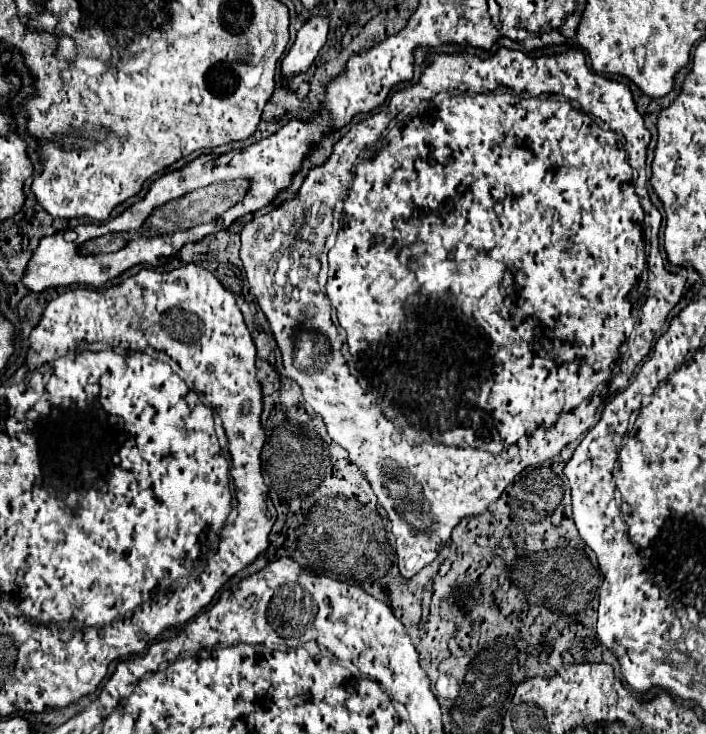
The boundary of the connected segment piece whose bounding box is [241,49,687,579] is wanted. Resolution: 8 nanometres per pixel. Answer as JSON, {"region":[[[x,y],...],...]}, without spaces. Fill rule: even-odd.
{"region":[[[499,49],[499,51],[497,51],[497,53],[495,53],[495,55],[493,55],[493,57],[491,57],[491,59],[489,59],[489,65],[481,65],[481,61],[483,61],[483,59],[479,59],[479,57],[475,57],[475,55],[467,55],[467,53],[463,53],[463,55],[431,55],[431,65],[425,65],[425,67],[423,67],[423,77],[421,77],[421,83],[419,83],[419,85],[415,85],[415,87],[413,87],[413,89],[407,89],[407,91],[405,91],[405,93],[401,93],[401,97],[399,97],[399,95],[397,95],[397,97],[395,97],[395,95],[393,95],[393,97],[391,97],[391,101],[389,101],[389,105],[387,105],[387,107],[385,107],[385,109],[383,109],[383,111],[381,111],[381,113],[377,113],[377,115],[373,115],[373,117],[369,117],[369,119],[365,119],[365,121],[361,121],[361,123],[357,123],[357,125],[352,125],[352,126],[351,126],[351,129],[349,129],[349,131],[347,131],[347,135],[343,135],[343,139],[341,139],[341,141],[337,141],[337,145],[335,145],[335,147],[333,147],[333,153],[331,153],[331,157],[329,157],[329,159],[327,159],[327,163],[325,163],[325,165],[321,165],[321,167],[315,167],[315,169],[311,169],[311,171],[309,171],[309,175],[307,175],[307,179],[305,179],[305,181],[303,181],[303,187],[301,187],[301,191],[299,191],[299,193],[297,193],[297,197],[295,197],[295,199],[291,199],[291,201],[285,201],[285,203],[283,203],[283,205],[279,205],[279,207],[275,207],[275,209],[273,209],[273,211],[271,211],[271,213],[267,213],[267,215],[261,215],[261,217],[255,217],[255,219],[253,219],[253,221],[249,221],[249,223],[247,223],[247,225],[245,225],[245,227],[243,227],[243,231],[241,231],[241,261],[243,261],[243,265],[245,265],[245,277],[247,277],[247,281],[249,281],[249,285],[251,285],[251,291],[253,291],[253,295],[255,295],[255,299],[257,299],[257,305],[259,305],[259,307],[261,307],[261,311],[263,311],[263,313],[265,313],[265,317],[267,317],[267,321],[269,321],[269,325],[271,325],[271,329],[273,329],[273,333],[275,333],[275,339],[277,339],[277,345],[279,345],[279,349],[281,349],[281,355],[283,355],[283,367],[285,367],[285,373],[287,373],[287,377],[291,377],[291,379],[295,379],[295,381],[297,381],[297,383],[299,383],[299,387],[301,387],[301,389],[303,389],[303,397],[305,397],[305,401],[307,401],[307,403],[309,403],[309,405],[311,405],[311,407],[313,407],[313,409],[315,409],[315,413],[319,413],[319,415],[321,415],[321,417],[323,417],[323,421],[325,421],[325,425],[327,425],[327,431],[329,431],[329,437],[331,437],[331,439],[333,439],[333,441],[335,441],[335,443],[337,443],[337,445],[341,445],[341,447],[345,447],[345,449],[347,449],[347,451],[349,451],[349,457],[351,457],[351,461],[353,461],[353,463],[357,463],[357,465],[359,465],[359,467],[361,467],[361,469],[363,469],[363,471],[365,471],[365,475],[367,475],[367,479],[369,479],[369,483],[371,483],[371,487],[373,487],[373,491],[375,491],[375,495],[377,495],[377,499],[379,499],[379,505],[381,505],[381,507],[383,507],[383,509],[385,509],[385,511],[387,511],[387,515],[389,515],[389,519],[391,519],[391,529],[393,529],[393,535],[395,535],[395,539],[397,539],[397,543],[395,543],[395,553],[397,553],[397,567],[399,567],[399,573],[401,573],[401,575],[403,575],[403,577],[405,577],[405,579],[411,579],[411,577],[413,577],[413,575],[415,575],[415,573],[419,573],[419,571],[421,571],[421,569],[423,569],[423,567],[425,567],[425,565],[429,565],[429,563],[431,563],[431,561],[435,561],[435,557],[437,557],[437,555],[439,555],[439,551],[441,551],[441,549],[443,549],[443,545],[445,545],[445,541],[447,541],[447,539],[449,539],[449,535],[451,535],[451,531],[453,531],[453,527],[455,527],[455,525],[457,525],[457,523],[459,523],[459,521],[461,521],[461,519],[463,519],[463,517],[469,517],[469,515],[477,515],[477,513],[485,513],[485,511],[487,511],[487,507],[489,507],[489,505],[491,505],[491,503],[493,503],[493,501],[497,501],[497,499],[499,499],[499,497],[501,497],[501,493],[503,493],[503,489],[505,489],[505,487],[507,487],[507,485],[509,485],[509,483],[511,483],[511,481],[513,481],[513,479],[515,479],[515,475],[519,475],[519,473],[521,473],[521,471],[523,471],[523,469],[525,469],[525,467],[529,467],[529,465],[541,465],[541,463],[543,463],[543,461],[547,461],[547,459],[551,459],[551,457],[555,457],[555,455],[559,455],[559,451],[561,451],[561,449],[563,449],[563,447],[565,447],[565,445],[567,445],[567,443],[571,443],[571,441],[575,441],[575,439],[579,439],[579,437],[581,437],[581,435],[583,435],[583,433],[587,433],[587,431],[589,431],[589,429],[591,429],[591,427],[593,427],[593,425],[595,425],[595,423],[597,423],[597,417],[599,417],[599,407],[601,407],[601,403],[603,403],[603,401],[605,401],[605,397],[601,397],[601,395],[599,395],[599,389],[597,389],[597,387],[599,387],[599,385],[603,385],[603,383],[607,383],[607,381],[609,381],[609,379],[611,379],[611,377],[613,377],[613,369],[615,369],[615,365],[617,365],[617,363],[619,363],[619,361],[621,361],[621,358],[622,358],[622,356],[623,356],[623,352],[624,352],[624,349],[625,349],[625,347],[626,347],[626,346],[625,346],[625,345],[627,345],[627,341],[628,341],[628,337],[629,337],[629,335],[631,335],[631,331],[633,331],[633,325],[635,325],[635,319],[637,319],[637,313],[639,313],[639,307],[641,307],[641,321],[639,321],[639,323],[637,323],[637,329],[635,329],[635,331],[633,331],[633,337],[631,337],[631,339],[629,339],[629,357],[625,357],[625,361],[623,361],[623,363],[622,363],[622,364],[621,364],[621,367],[620,367],[620,371],[621,371],[621,373],[622,373],[622,374],[625,374],[625,375],[627,375],[627,376],[629,376],[629,377],[630,377],[630,376],[631,376],[631,374],[632,374],[632,372],[633,372],[633,370],[634,370],[634,368],[635,368],[635,367],[637,367],[637,365],[639,365],[639,363],[641,363],[641,359],[643,359],[643,357],[645,357],[645,355],[647,355],[647,353],[649,353],[649,349],[651,349],[651,341],[653,341],[653,339],[657,339],[657,337],[659,337],[659,331],[661,331],[661,327],[663,327],[663,323],[665,323],[665,319],[667,319],[667,315],[669,315],[669,311],[671,311],[671,309],[673,309],[673,307],[675,307],[675,305],[677,305],[677,303],[679,303],[679,299],[681,299],[681,293],[683,293],[683,287],[685,287],[685,281],[687,281],[687,269],[685,269],[685,267],[681,267],[681,269],[679,269],[679,271],[677,271],[677,269],[671,269],[671,267],[667,267],[667,263],[665,263],[665,261],[663,261],[663,257],[661,257],[661,253],[659,253],[659,251],[653,251],[653,245],[659,245],[659,241],[657,241],[657,231],[659,231],[659,225],[661,225],[661,215],[659,215],[659,211],[657,211],[657,209],[655,209],[655,207],[653,207],[653,205],[652,205],[652,202],[650,202],[650,198],[649,198],[649,195],[648,195],[648,193],[647,193],[647,188],[646,188],[646,185],[647,185],[647,182],[648,182],[648,178],[647,178],[647,174],[646,174],[646,170],[645,170],[645,169],[646,169],[646,153],[647,153],[647,145],[649,145],[649,131],[647,131],[647,127],[645,127],[645,125],[643,125],[643,117],[641,117],[641,115],[639,115],[639,113],[637,113],[637,109],[635,109],[635,103],[633,103],[633,95],[631,95],[631,91],[629,91],[629,87],[627,87],[627,85],[625,85],[625,83],[619,83],[619,81],[611,81],[611,79],[605,79],[605,77],[601,77],[601,75],[597,75],[597,73],[593,73],[593,71],[591,71],[591,69],[589,69],[589,67],[587,67],[587,61],[585,61],[585,55],[583,55],[583,53],[581,53],[581,51],[579,51],[579,49],[567,49],[567,51],[565,51],[565,53],[561,53],[561,55],[555,55],[555,57],[541,57],[541,59],[533,59],[533,57],[531,57],[531,55],[525,55],[525,53],[521,53],[521,51],[509,51],[509,49]],[[611,83],[613,83],[613,85],[617,85],[617,87],[619,87],[619,89],[621,89],[621,91],[623,91],[623,93],[609,93],[609,85],[611,85]],[[456,89],[457,89],[457,90],[459,90],[459,91],[461,91],[461,92],[468,92],[468,93],[461,93],[461,95],[445,95],[445,97],[443,97],[443,99],[441,99],[441,101],[439,101],[439,99],[433,99],[433,98],[434,98],[434,97],[435,97],[435,95],[436,95],[436,94],[437,94],[437,93],[453,93],[453,91],[454,91],[454,90],[456,90]],[[497,89],[511,89],[511,91],[513,91],[513,93],[517,93],[517,95],[519,95],[519,93],[523,93],[523,91],[527,91],[527,93],[529,93],[529,95],[531,95],[531,97],[529,97],[529,99],[523,99],[523,97],[517,97],[517,95],[509,95],[509,93],[501,93],[501,95],[497,95],[497,93],[491,93],[491,91],[497,91]],[[541,93],[547,93],[547,95],[557,95],[557,97],[563,97],[563,99],[567,99],[567,101],[569,101],[569,103],[573,103],[573,101],[577,101],[577,103],[579,103],[579,107],[581,107],[581,109],[583,109],[583,111],[585,111],[585,113],[581,113],[581,111],[577,111],[577,109],[573,109],[573,107],[571,107],[571,105],[569,105],[569,103],[567,103],[567,101],[557,101],[557,99],[553,99],[553,97],[537,97],[537,95],[541,95]],[[356,163],[357,163],[357,173],[355,173],[355,177],[353,177],[353,170],[352,170],[352,168],[353,168],[353,167],[354,167],[354,165],[355,165],[355,164],[356,164]],[[629,165],[631,165],[631,169],[635,169],[635,171],[637,171],[637,179],[636,179],[636,180],[635,180],[635,182],[634,182],[634,188],[635,188],[635,192],[636,192],[636,193],[637,193],[637,195],[638,195],[638,196],[639,196],[639,197],[640,197],[640,199],[641,199],[641,201],[640,201],[640,203],[639,203],[639,197],[637,197],[637,195],[633,195],[633,185],[631,185],[631,179],[633,179],[633,177],[631,177],[631,169],[629,169]],[[341,199],[345,199],[345,211],[343,211],[343,221],[341,221],[341,229],[339,229],[339,233],[337,233],[337,243],[335,243],[335,247],[333,247],[333,249],[331,249],[331,251],[329,251],[329,281],[327,281],[327,295],[325,295],[325,293],[323,293],[323,291],[321,291],[321,289],[319,289],[319,281],[317,281],[317,279],[319,279],[319,269],[321,269],[321,261],[319,261],[319,255],[321,255],[321,253],[322,253],[322,252],[323,252],[323,250],[324,250],[324,247],[325,247],[325,242],[326,242],[326,238],[327,238],[327,237],[328,237],[328,236],[329,236],[329,235],[330,235],[330,233],[331,233],[331,232],[332,232],[332,230],[333,230],[333,226],[332,226],[332,222],[333,222],[333,214],[332,214],[332,213],[333,213],[333,205],[335,205],[335,203],[337,203],[337,201],[341,201]],[[641,207],[643,207],[643,209],[645,209],[645,223],[649,223],[649,225],[645,225],[645,227],[647,227],[647,229],[649,229],[649,253],[647,253],[647,269],[649,269],[649,289],[645,289],[645,299],[643,299],[643,295],[641,295],[641,293],[637,293],[637,285],[645,285],[645,283],[647,283],[647,273],[645,273],[645,239],[643,239],[643,231],[641,231],[641,229],[643,229],[643,227],[641,227],[641,223],[643,223],[643,209],[641,209]],[[661,299],[669,299],[669,305],[665,305],[665,303],[661,303]],[[301,333],[311,333],[311,335],[313,335],[313,337],[323,337],[323,339],[325,339],[325,343],[327,343],[327,347],[329,347],[329,353],[323,353],[323,359],[321,359],[321,361],[319,361],[319,355],[317,355],[317,361],[315,361],[315,363],[313,363],[313,365],[301,365],[301,349],[299,349],[299,347],[297,347],[297,339],[299,339],[299,335],[301,335]],[[581,401],[583,401],[583,403],[587,403],[587,405],[593,405],[593,407],[595,407],[595,411],[581,411],[581,409],[579,409],[579,405],[581,405]],[[441,413],[443,413],[443,415],[449,415],[449,413],[451,413],[451,417],[449,417],[449,419],[447,419],[447,425],[457,425],[457,431],[459,431],[459,433],[455,433],[455,435],[451,435],[451,437],[447,437],[447,435],[449,435],[449,433],[447,433],[447,427],[443,427],[443,429],[439,429],[439,415],[441,415]]]}

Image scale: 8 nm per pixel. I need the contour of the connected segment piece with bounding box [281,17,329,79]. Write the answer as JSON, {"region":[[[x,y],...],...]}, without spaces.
{"region":[[[313,17],[299,29],[295,43],[291,45],[289,53],[281,63],[283,79],[293,79],[295,75],[305,73],[311,67],[313,59],[327,41],[327,31],[329,31],[327,17]]]}

